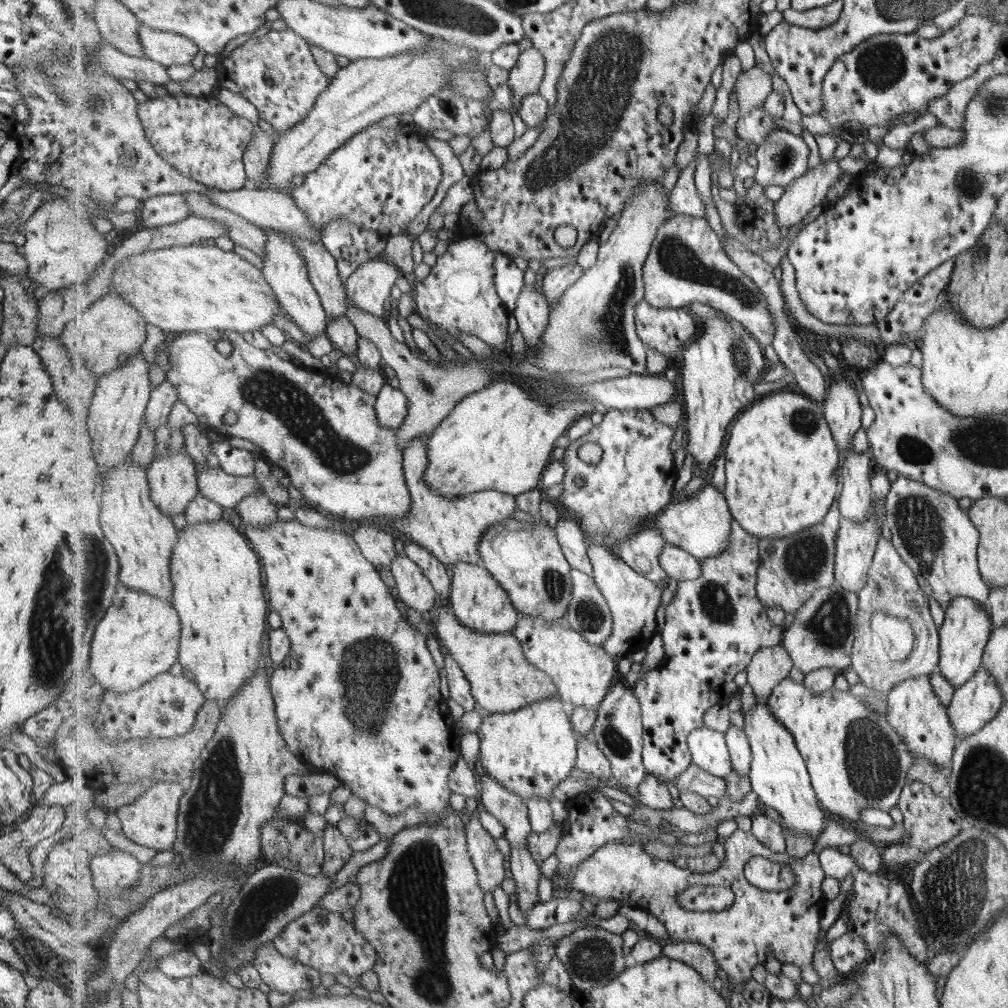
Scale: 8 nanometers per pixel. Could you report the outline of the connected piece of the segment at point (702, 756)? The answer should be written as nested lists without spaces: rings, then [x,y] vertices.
[[[703,725],[688,737],[692,762],[708,773],[727,778],[732,772],[732,755],[726,734]]]

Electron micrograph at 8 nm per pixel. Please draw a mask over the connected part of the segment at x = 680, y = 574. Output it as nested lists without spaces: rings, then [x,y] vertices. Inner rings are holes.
[[[667,543],[659,555],[662,569],[676,581],[697,580],[703,574],[703,562],[684,548]]]

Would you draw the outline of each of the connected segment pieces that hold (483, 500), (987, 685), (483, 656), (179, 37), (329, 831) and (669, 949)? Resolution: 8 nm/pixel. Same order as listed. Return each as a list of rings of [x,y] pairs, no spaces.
[[[415,438],[404,450],[405,478],[413,505],[407,519],[379,518],[380,523],[389,526],[392,532],[405,539],[406,542],[424,546],[430,550],[447,567],[454,568],[457,563],[468,562],[481,564],[479,544],[487,529],[511,519],[518,508],[516,498],[503,494],[499,490],[485,490],[481,493],[467,494],[465,498],[445,498],[437,494],[437,490],[429,486],[425,473],[429,466],[428,438]]]
[[[980,667],[965,684],[954,689],[946,706],[949,720],[960,739],[983,728],[1000,710],[1002,692],[994,676]]]
[[[439,601],[436,611],[438,638],[450,655],[460,663],[471,683],[477,704],[486,713],[508,713],[548,698],[559,697],[553,678],[529,662],[521,642],[513,632],[487,634],[465,626],[459,622],[448,601]]]
[[[140,24],[139,36],[144,53],[149,59],[160,62],[167,66],[189,64],[200,46],[183,34],[149,29]]]
[[[327,824],[324,829],[324,852],[325,863],[321,874],[335,878],[335,875],[351,860],[353,848],[341,834],[341,829],[337,825]]]
[[[673,941],[664,944],[663,955],[690,964],[709,984],[717,978],[717,972],[721,970],[714,952],[698,942]]]

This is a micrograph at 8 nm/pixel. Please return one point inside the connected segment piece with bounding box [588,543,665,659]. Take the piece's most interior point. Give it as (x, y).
(633, 599)

